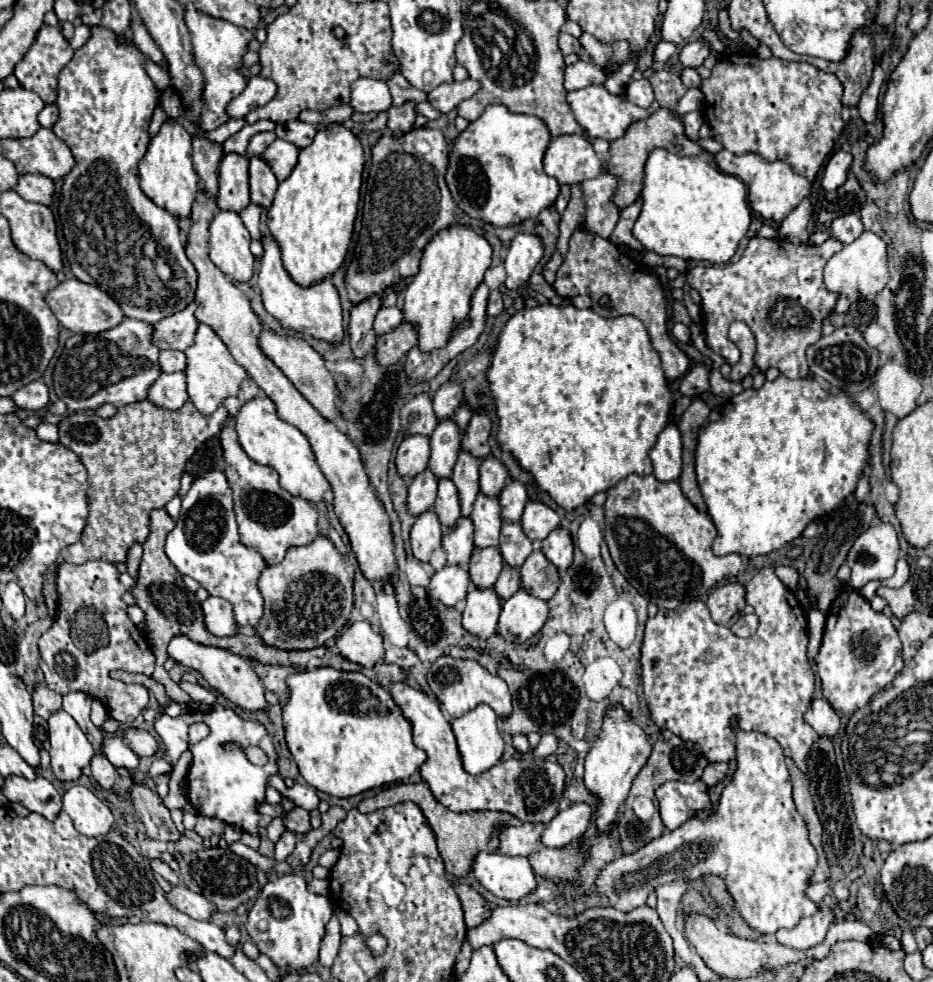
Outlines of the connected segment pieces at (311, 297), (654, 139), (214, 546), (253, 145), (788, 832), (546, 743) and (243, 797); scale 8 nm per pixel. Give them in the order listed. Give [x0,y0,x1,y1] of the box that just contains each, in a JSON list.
[[258,236,342,342],[604,108,704,210],[164,470,268,628],[246,131,276,158],[594,732,818,936],[532,734,558,758],[154,706,278,836]]

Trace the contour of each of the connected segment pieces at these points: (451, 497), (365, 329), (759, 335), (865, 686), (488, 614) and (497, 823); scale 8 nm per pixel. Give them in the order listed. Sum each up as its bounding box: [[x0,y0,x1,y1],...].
[[434,478,460,528],[348,294,382,358],[686,236,842,378],[814,582,904,716],[462,588,502,640],[356,782,522,878]]

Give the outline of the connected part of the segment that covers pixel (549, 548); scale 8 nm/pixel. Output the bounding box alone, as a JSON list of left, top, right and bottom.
[542,528,574,570]

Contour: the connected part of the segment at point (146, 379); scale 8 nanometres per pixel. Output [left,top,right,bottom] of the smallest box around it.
[54,318,160,412]

